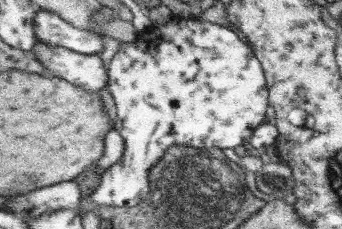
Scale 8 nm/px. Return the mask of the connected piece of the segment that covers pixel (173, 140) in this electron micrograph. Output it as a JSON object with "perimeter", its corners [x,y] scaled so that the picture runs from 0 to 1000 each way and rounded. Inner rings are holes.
{"perimeter":[[[512,70],[500,100],[477,118],[442,118],[436,131],[424,131],[412,153],[406,179],[395,188],[360,192],[348,227],[316,275],[319,284],[319,380],[316,393],[336,428],[345,511],[339,528],[342,568],[357,576],[357,590],[368,603],[371,659],[365,686],[354,703],[342,707],[316,734],[298,777],[292,817],[284,838],[249,856],[240,869],[240,908],[249,917],[266,917],[284,930],[289,904],[345,904],[360,917],[365,904],[406,904],[444,834],[444,734],[480,699],[491,677],[494,655],[515,633],[547,633],[564,646],[582,646],[588,655],[605,646],[646,646],[646,651],[684,651],[734,620],[740,590],[749,585],[749,568],[775,533],[781,515],[781,480],[792,454],[792,419],[784,367],[784,336],[772,306],[772,279],[763,258],[751,249],[749,218],[728,192],[725,175],[713,157],[699,157],[687,131],[664,122],[658,114],[640,114],[640,105],[617,105],[617,96],[588,96],[579,79],[526,79]]]}

